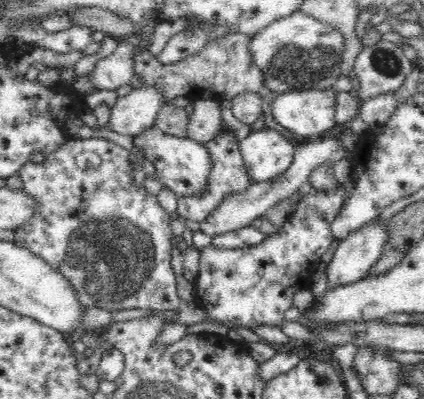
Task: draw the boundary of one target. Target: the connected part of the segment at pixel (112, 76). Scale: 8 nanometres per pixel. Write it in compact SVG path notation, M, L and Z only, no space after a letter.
M138 34L126 36L119 43L117 49L105 59L96 64L96 68L89 74L90 83L96 90L116 91L124 85L130 85L134 74L134 61L136 61L135 48L141 43Z

